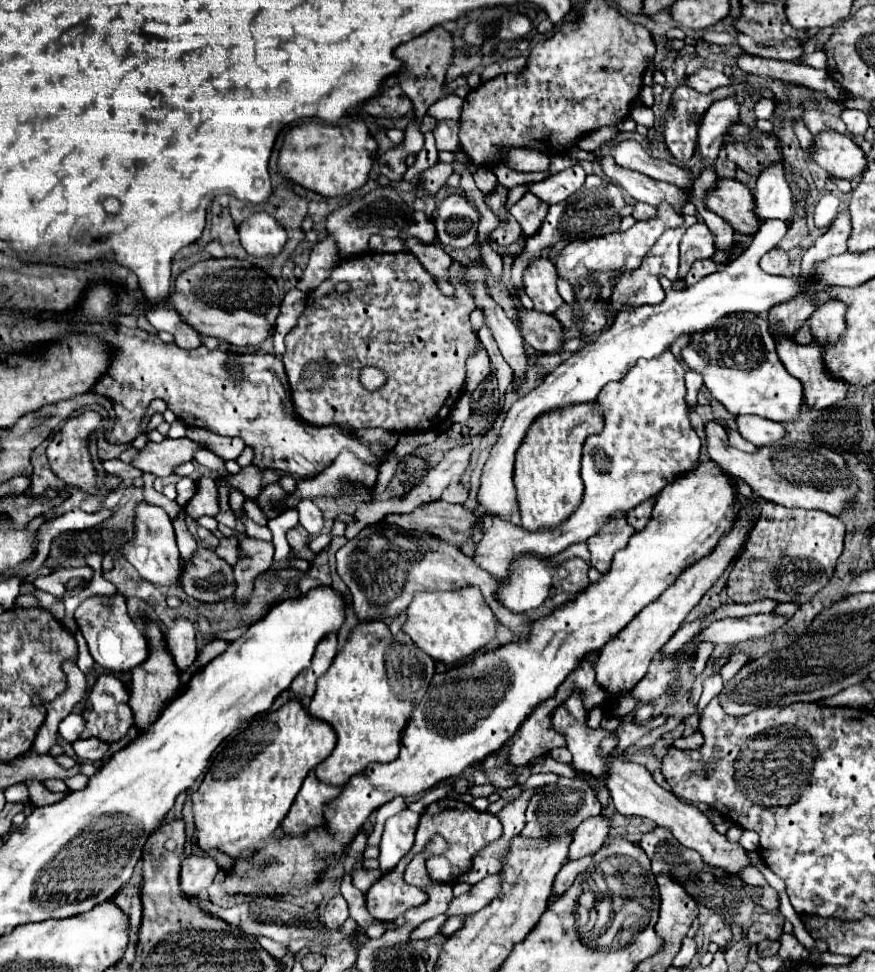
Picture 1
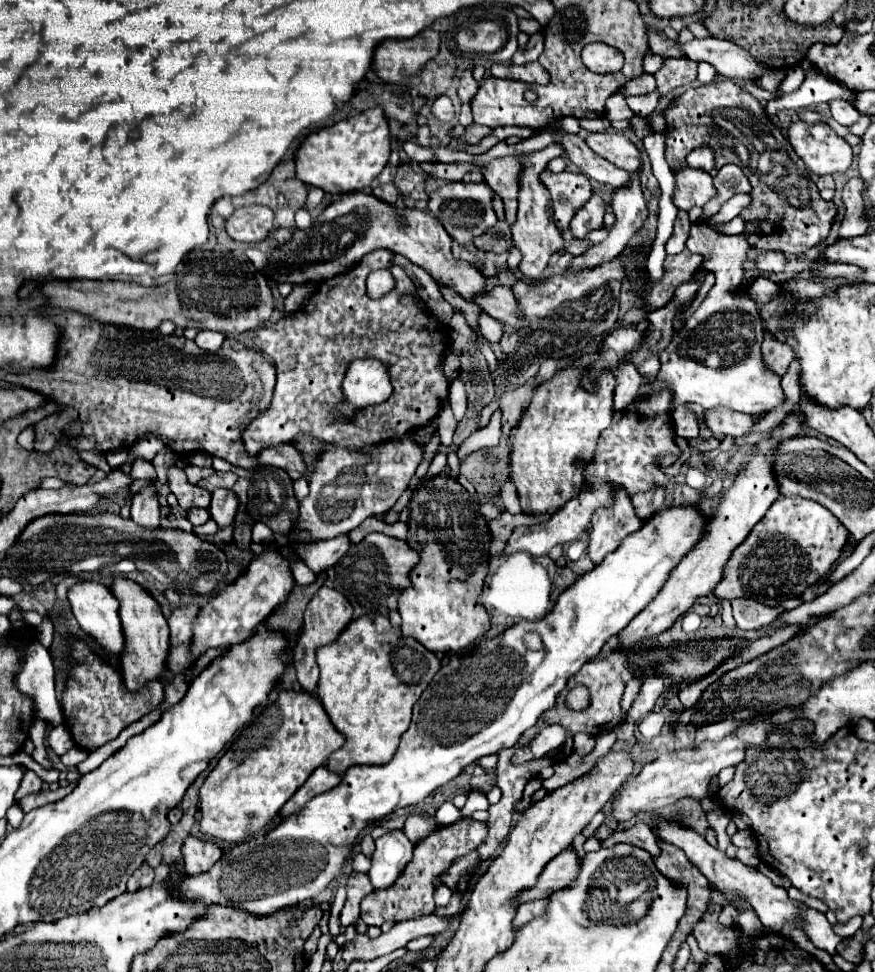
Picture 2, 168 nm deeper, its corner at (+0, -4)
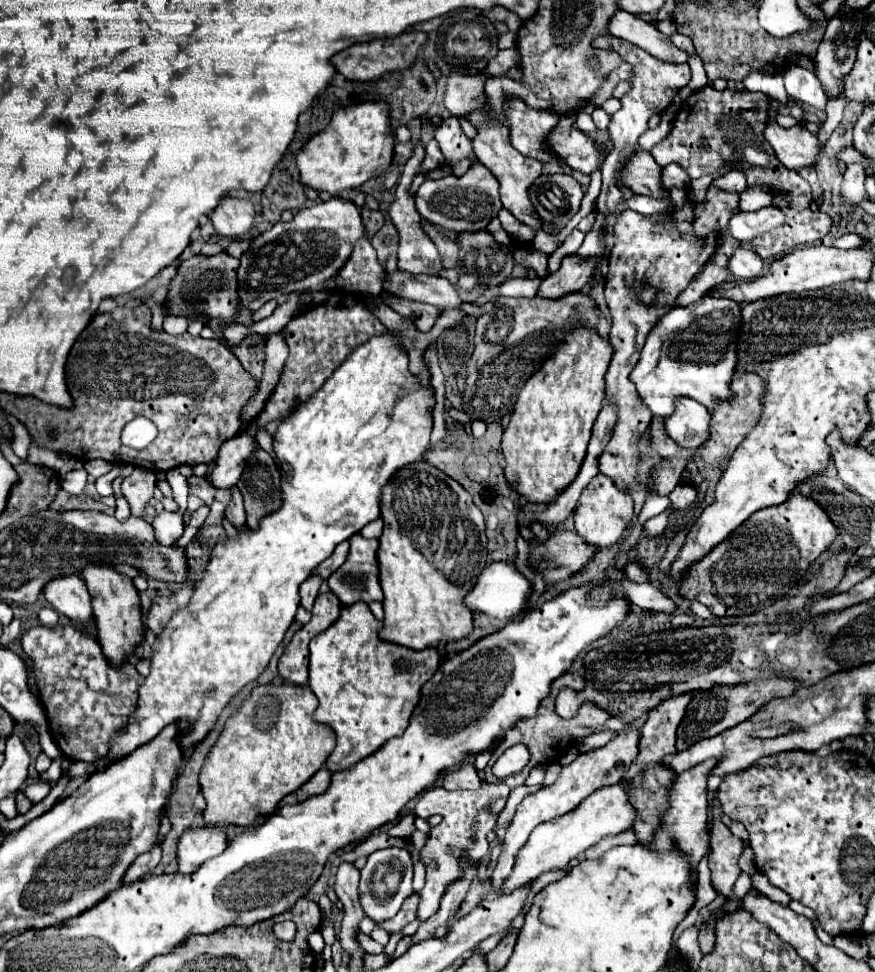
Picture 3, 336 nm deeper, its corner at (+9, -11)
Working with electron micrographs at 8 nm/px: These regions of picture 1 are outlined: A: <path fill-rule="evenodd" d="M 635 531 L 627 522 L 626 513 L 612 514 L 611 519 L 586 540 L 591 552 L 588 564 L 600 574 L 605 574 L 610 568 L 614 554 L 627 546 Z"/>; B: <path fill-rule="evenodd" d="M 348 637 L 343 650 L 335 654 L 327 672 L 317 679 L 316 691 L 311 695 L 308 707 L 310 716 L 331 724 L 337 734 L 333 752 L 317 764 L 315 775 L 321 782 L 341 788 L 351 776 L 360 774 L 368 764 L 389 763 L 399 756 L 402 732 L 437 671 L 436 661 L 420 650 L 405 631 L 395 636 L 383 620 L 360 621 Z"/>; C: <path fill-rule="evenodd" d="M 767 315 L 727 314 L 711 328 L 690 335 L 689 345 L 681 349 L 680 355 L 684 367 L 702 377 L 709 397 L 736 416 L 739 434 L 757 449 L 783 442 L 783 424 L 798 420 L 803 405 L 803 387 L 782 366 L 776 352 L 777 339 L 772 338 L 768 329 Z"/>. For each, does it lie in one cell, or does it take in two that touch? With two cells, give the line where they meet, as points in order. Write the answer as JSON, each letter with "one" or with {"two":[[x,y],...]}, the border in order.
{"A":"one","B":"one","C":{"two":[[736,417],[739,414],[756,414],[773,421],[779,421],[782,424]]}}

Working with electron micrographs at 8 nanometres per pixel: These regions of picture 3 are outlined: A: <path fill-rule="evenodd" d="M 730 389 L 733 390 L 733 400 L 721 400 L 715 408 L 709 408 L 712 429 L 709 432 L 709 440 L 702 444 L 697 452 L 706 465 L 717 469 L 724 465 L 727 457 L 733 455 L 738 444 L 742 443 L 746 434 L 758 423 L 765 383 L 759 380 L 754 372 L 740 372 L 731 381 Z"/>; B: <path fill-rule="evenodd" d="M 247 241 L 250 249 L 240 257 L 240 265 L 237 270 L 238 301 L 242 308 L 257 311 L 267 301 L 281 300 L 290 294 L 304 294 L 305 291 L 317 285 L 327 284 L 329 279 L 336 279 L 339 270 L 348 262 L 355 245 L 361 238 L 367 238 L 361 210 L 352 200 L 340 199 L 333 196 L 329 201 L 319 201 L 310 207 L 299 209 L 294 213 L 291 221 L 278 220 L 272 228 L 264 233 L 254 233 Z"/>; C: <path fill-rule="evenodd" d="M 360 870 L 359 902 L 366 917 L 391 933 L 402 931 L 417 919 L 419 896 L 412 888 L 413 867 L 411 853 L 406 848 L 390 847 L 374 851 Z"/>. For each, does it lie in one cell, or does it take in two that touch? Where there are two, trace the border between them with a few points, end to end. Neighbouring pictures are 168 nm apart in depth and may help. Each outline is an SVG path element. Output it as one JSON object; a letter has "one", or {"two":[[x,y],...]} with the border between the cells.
{"A":"one","B":"one","C":{"two":[[414,894],[411,893],[405,899],[392,917],[379,923]]}}

